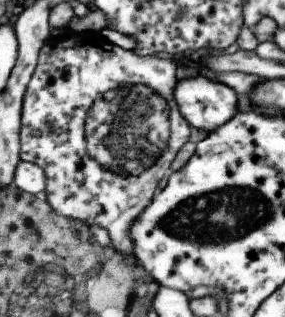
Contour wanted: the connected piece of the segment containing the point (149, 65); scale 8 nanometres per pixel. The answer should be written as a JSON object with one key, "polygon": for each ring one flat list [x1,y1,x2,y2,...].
{"polygon":[[70,28,61,29,60,35,53,37,42,49,40,62,29,86,24,109,23,122,23,161,40,165,49,177,49,189,45,197,49,203,62,215,74,220,88,222,91,227,100,226,109,231,112,245,122,254,134,254,135,245,129,235,130,227,141,217,141,214,155,201,160,193,160,181,170,173,172,163,176,161,180,149,190,141,192,137,192,125,181,113,177,88,181,81,178,80,179,61,167,55,145,56,132,50,126,50,120,45,112,43,98,32,74,32]]}

